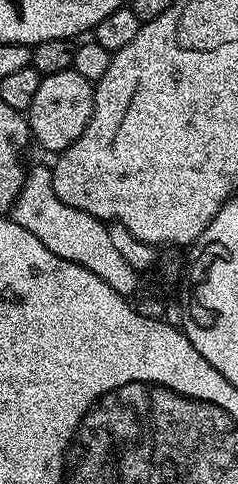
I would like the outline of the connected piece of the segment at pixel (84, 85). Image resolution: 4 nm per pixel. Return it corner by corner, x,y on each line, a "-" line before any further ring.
72,69
44,75
39,89
35,91
35,100
31,100
31,108
27,112
32,141
38,142
45,150
53,150
52,152
66,150
75,144
91,120
94,89
94,83
83,80
83,76

